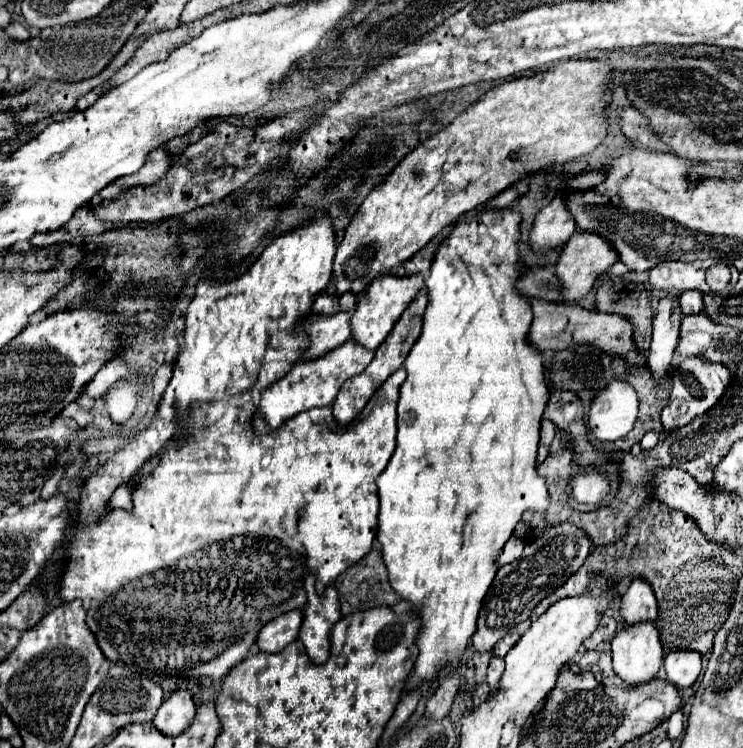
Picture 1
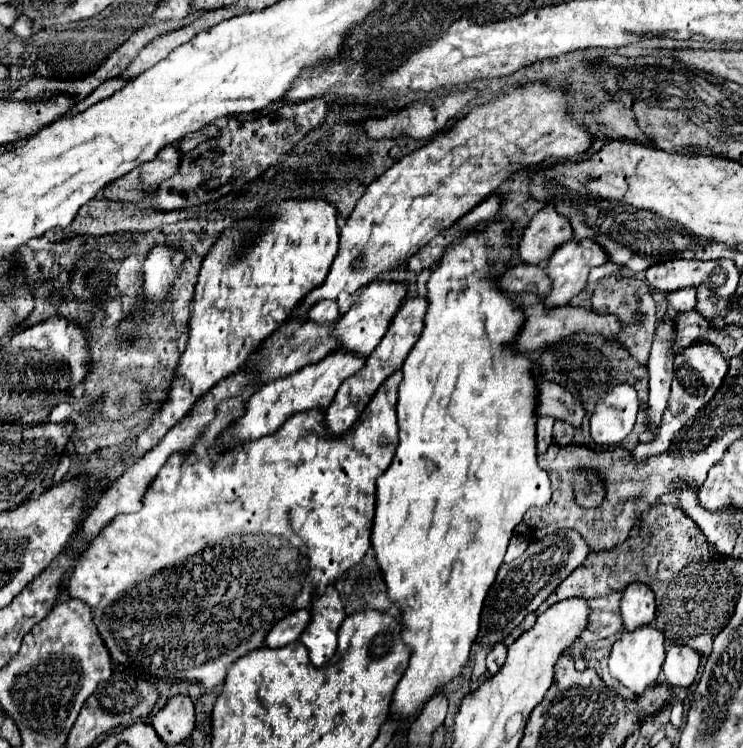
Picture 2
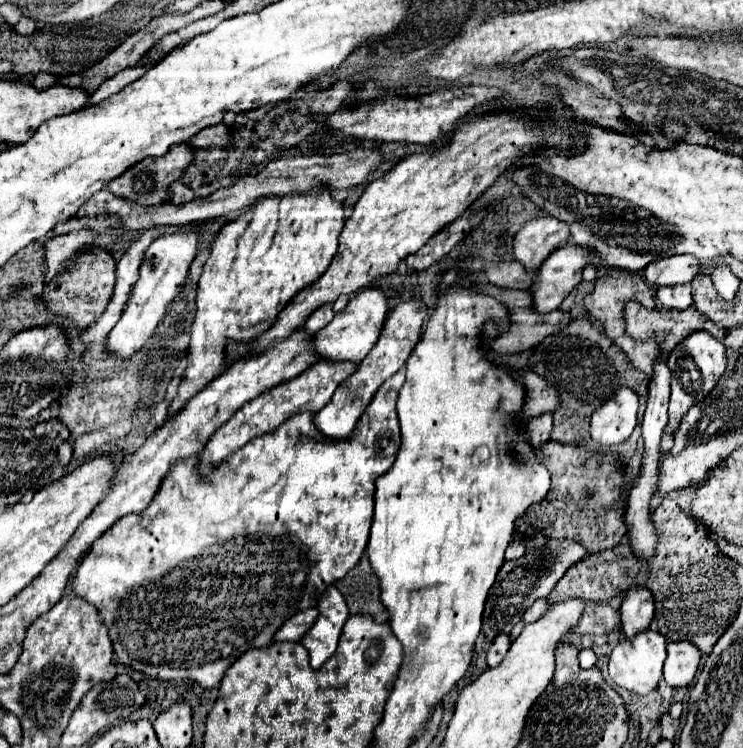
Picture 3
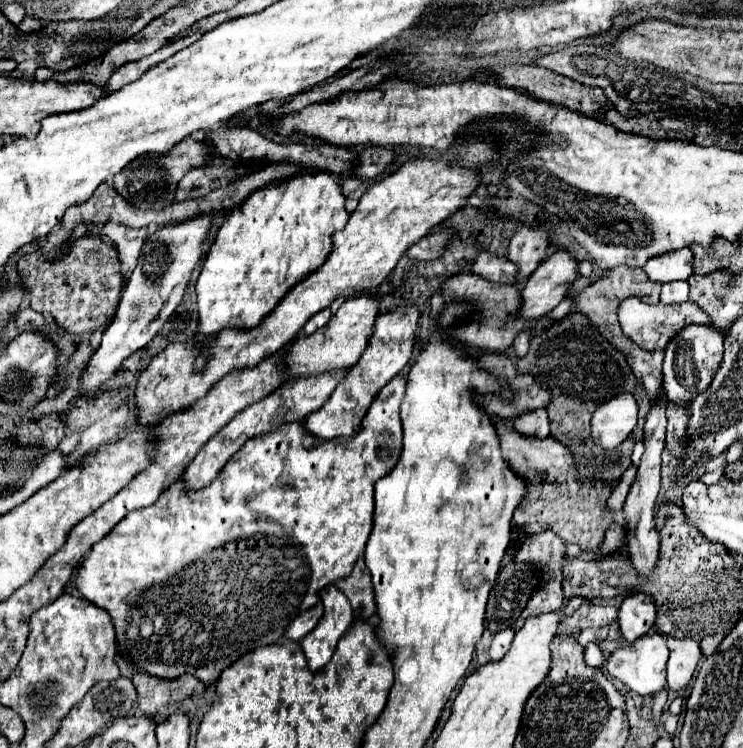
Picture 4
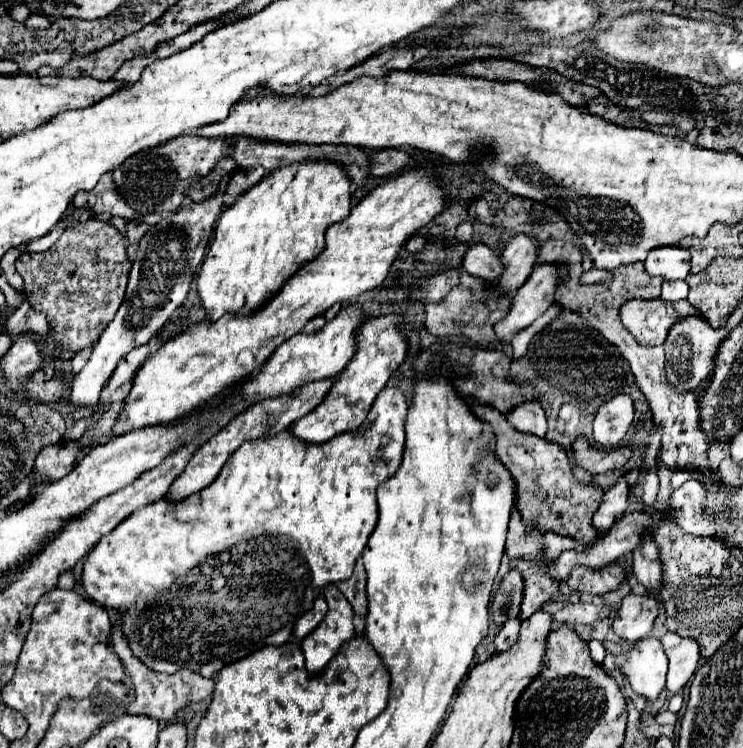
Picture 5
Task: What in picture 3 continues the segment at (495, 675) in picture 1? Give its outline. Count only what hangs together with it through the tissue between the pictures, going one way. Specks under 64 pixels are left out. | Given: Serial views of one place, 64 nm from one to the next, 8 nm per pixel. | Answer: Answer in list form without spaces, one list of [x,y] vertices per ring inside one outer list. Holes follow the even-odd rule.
[[[506,634],[496,636],[496,640],[492,642],[492,646],[488,648],[488,656],[486,656],[488,666],[490,666],[490,668],[492,668],[492,666],[498,666],[498,664],[502,662],[502,658],[506,656],[508,648],[510,648],[510,640],[508,640],[508,636],[506,636]]]

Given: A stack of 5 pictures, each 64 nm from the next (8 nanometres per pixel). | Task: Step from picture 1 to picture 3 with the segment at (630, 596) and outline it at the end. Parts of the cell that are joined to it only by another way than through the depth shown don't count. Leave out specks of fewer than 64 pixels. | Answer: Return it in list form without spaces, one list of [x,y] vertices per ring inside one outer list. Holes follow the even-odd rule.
[[[644,586],[630,588],[622,600],[620,616],[622,616],[622,632],[628,638],[650,628],[650,622],[654,620],[652,592],[648,592],[648,588]]]

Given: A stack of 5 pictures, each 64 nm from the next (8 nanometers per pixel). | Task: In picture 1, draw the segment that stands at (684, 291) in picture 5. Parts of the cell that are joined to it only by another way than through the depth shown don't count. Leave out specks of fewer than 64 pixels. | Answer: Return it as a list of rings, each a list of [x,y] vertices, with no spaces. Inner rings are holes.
[[[692,290],[692,292],[682,292],[680,294],[680,308],[682,312],[688,316],[688,314],[700,314],[704,312],[704,302],[702,302],[702,294]]]

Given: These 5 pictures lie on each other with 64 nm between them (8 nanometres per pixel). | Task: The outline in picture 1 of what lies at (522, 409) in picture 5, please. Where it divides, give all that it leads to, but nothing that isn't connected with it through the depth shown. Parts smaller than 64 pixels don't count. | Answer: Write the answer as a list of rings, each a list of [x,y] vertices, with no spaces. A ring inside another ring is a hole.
[[[542,420],[542,430],[540,430],[540,448],[538,448],[538,464],[542,464],[546,460],[546,456],[550,454],[550,444],[554,440],[556,434],[556,426],[550,420]]]

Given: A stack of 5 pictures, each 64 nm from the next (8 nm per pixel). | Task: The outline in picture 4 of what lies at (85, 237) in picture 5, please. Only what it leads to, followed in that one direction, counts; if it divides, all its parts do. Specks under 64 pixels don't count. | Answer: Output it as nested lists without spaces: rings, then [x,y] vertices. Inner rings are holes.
[[[96,236],[76,240],[72,244],[70,252],[56,264],[52,260],[44,260],[36,252],[28,254],[18,260],[18,272],[26,280],[26,290],[30,292],[30,306],[46,308],[52,314],[54,322],[70,334],[82,334],[82,332],[90,332],[90,330],[106,326],[112,320],[112,316],[118,308],[120,294],[122,294],[122,274],[120,274],[118,252],[116,252],[116,248],[110,248],[104,242],[100,242]]]

